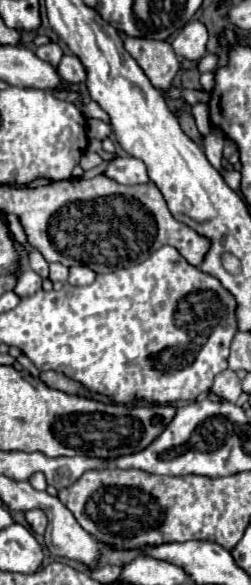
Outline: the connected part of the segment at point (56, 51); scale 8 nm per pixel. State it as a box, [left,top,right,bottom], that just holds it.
[35,43,63,67]

